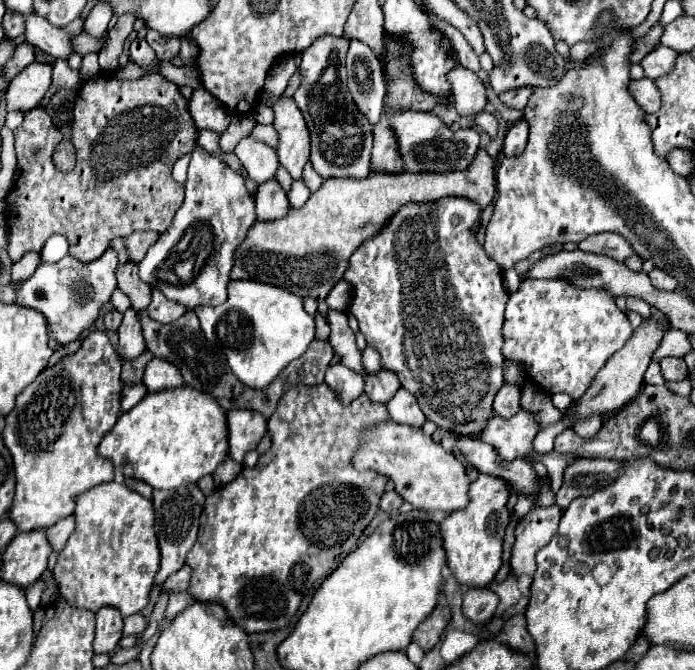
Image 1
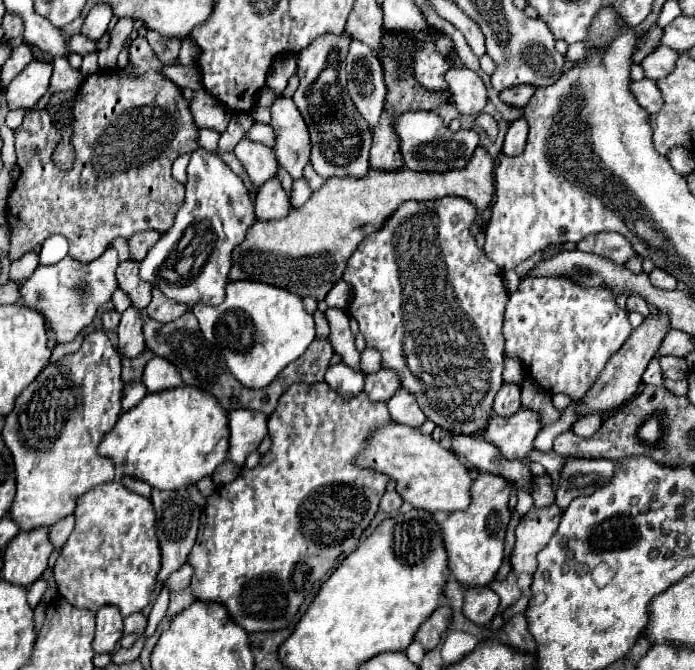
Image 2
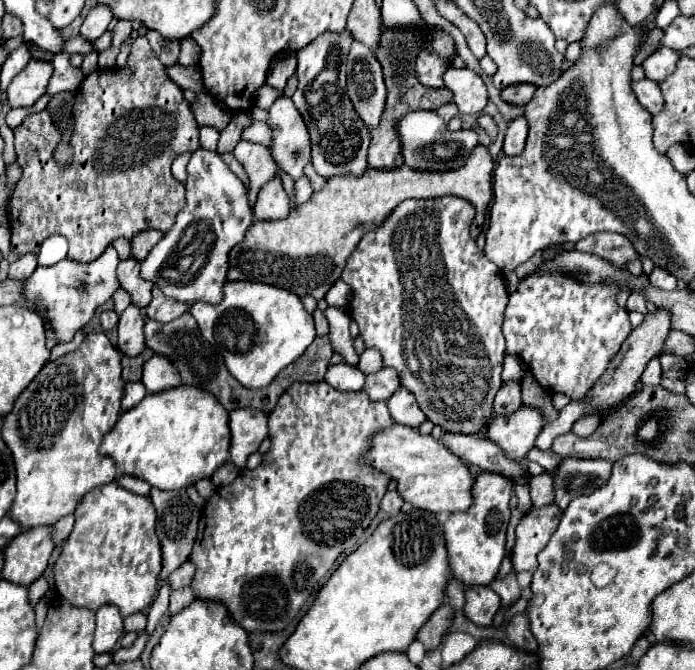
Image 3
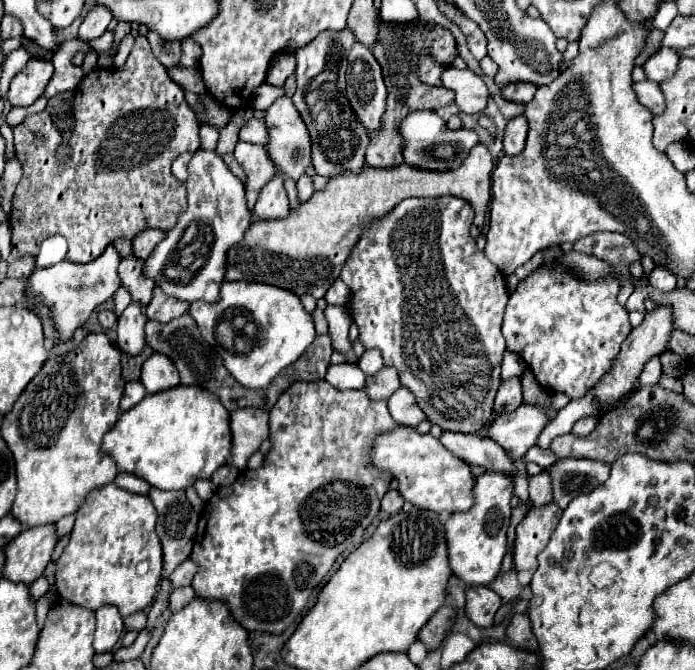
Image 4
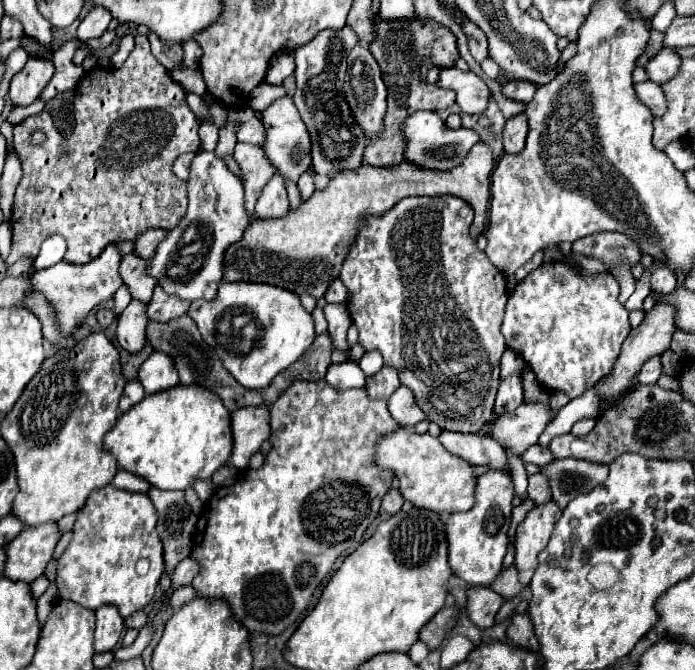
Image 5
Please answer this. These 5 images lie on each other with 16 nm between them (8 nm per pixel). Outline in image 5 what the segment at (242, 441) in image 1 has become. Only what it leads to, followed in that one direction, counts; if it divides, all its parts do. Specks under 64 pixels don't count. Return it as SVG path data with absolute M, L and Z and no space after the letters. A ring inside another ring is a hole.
M266 404L246 406L232 412L234 448L230 464L238 470L246 470L250 458L260 450L262 442L270 438L270 432L270 408Z

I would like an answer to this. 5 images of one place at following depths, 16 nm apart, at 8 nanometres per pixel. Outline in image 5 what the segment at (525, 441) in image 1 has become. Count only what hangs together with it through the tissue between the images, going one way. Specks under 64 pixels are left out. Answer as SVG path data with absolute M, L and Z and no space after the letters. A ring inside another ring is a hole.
M520 404L514 412L498 416L490 434L502 446L512 448L520 456L528 446L536 444L544 428L552 422L554 410L548 404Z

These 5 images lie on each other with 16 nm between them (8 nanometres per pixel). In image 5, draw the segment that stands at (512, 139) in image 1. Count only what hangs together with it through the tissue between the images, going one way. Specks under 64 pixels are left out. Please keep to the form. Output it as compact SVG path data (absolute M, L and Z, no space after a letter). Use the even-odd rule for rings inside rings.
M516 114L506 120L502 140L504 140L504 152L518 154L524 148L528 136L528 118L526 114Z

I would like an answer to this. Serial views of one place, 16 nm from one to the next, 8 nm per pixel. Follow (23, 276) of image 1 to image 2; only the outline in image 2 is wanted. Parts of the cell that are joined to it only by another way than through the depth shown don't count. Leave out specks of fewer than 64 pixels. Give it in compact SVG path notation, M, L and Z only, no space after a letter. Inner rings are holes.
M30 252L24 258L12 262L12 266L10 266L10 278L22 282L22 280L26 280L26 278L32 276L32 272L36 270L36 266L38 266L38 254Z

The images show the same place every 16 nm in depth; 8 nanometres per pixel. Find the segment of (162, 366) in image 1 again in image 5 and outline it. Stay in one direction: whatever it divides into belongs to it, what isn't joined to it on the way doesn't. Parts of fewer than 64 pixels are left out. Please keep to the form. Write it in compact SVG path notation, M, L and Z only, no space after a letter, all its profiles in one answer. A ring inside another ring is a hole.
M154 350L150 358L138 370L138 382L144 386L146 394L168 390L178 384L178 372L168 354Z

